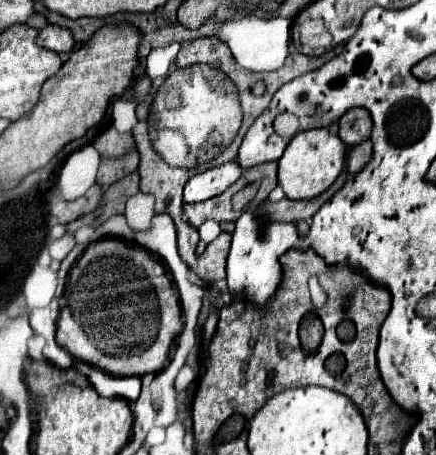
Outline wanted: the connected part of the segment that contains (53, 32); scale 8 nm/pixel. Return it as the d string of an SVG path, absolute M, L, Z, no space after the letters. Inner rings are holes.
M48 25L46 29L42 29L36 37L36 43L44 49L62 53L62 51L70 51L74 47L74 39L72 33L68 29L62 29L58 25Z

